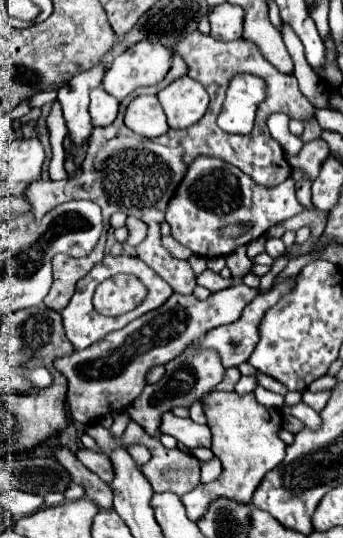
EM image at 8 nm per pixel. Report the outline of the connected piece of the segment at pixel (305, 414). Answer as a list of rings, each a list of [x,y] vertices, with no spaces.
[[[304,402],[296,404],[294,408],[290,408],[290,414],[292,414],[294,418],[302,420],[304,428],[308,428],[308,430],[316,430],[316,428],[320,428],[320,424],[322,424],[320,414],[318,414],[318,412],[314,412],[310,406],[306,406]]]

